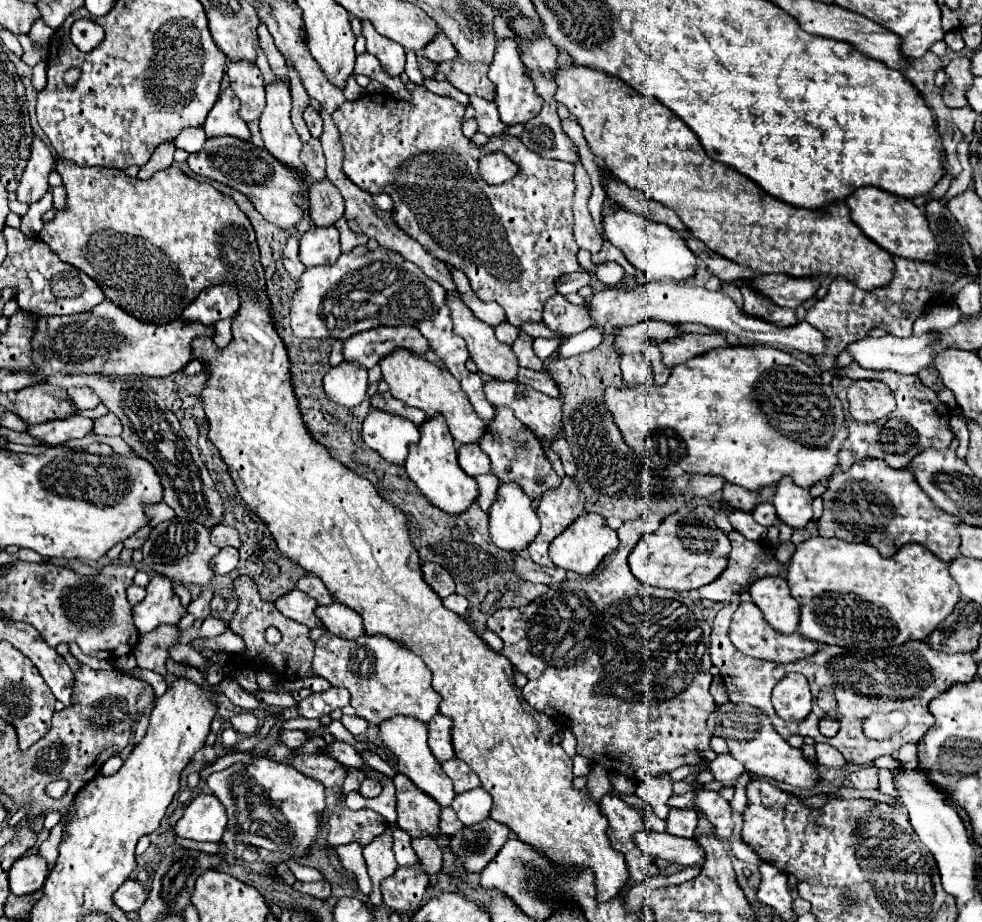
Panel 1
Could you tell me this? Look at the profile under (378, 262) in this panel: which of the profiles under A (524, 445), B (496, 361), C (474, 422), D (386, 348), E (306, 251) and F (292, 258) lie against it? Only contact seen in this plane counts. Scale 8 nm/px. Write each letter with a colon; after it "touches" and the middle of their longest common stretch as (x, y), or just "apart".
A: touches (492, 415)
B: touches (453, 326)
C: touches (467, 396)
D: touches (393, 326)
E: touches (325, 264)
F: touches (301, 274)

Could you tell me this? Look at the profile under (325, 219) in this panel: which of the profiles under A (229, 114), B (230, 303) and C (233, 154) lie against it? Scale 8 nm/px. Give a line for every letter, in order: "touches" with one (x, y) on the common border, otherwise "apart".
A: apart
B: apart
C: touches (307, 191)

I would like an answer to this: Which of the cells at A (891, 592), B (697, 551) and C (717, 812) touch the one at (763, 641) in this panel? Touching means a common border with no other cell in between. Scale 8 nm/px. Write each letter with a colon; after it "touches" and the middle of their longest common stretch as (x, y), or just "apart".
A: touches (807, 637)
B: apart
C: apart

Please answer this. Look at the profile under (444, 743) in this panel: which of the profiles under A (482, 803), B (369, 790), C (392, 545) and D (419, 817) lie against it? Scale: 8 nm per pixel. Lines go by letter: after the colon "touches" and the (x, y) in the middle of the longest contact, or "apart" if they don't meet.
A: apart
B: apart
C: touches (450, 731)
D: apart

